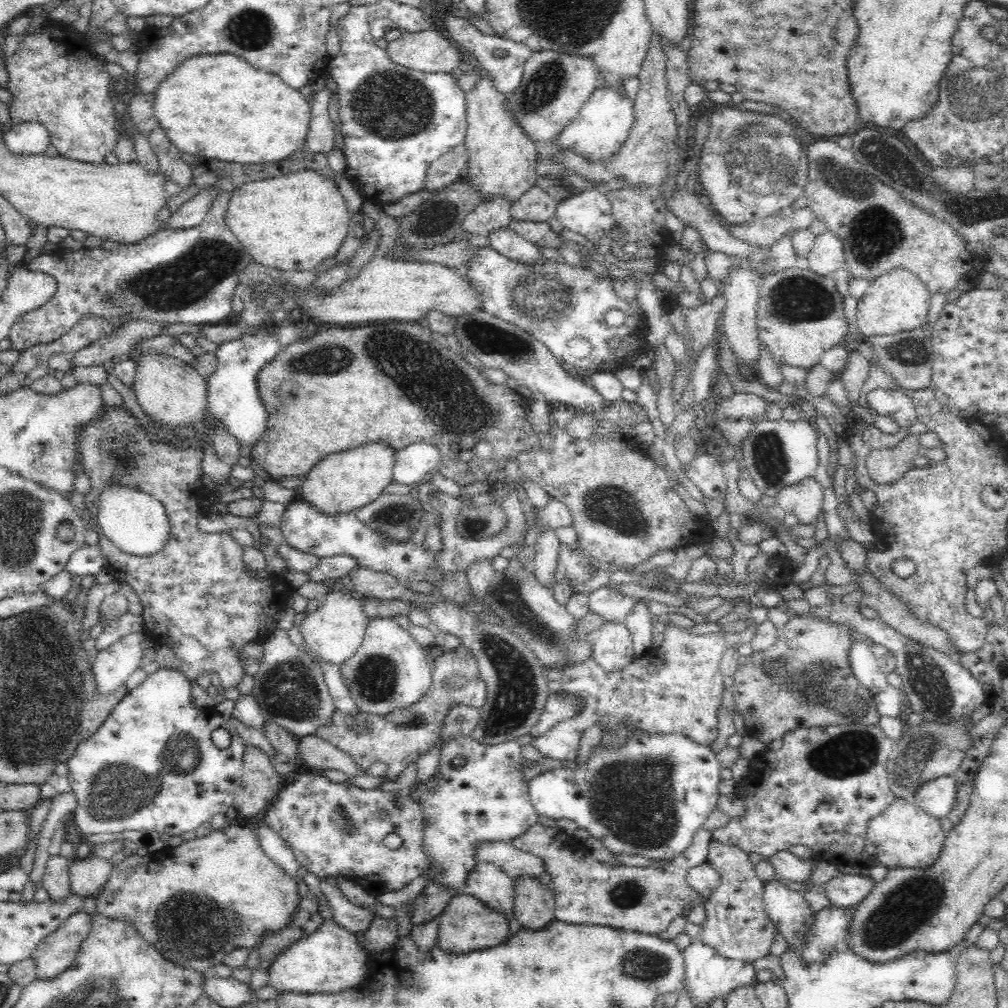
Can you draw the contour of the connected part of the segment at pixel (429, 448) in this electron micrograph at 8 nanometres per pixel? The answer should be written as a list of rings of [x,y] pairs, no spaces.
[[[412,443],[395,452],[393,480],[400,484],[421,483],[432,468],[440,464],[440,453],[434,445]]]

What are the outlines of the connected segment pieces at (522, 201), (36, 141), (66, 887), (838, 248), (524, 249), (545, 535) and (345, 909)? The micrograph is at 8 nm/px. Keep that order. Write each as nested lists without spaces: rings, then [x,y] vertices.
[[[532,184],[532,188],[514,200],[510,215],[516,221],[546,222],[555,216],[556,208],[557,200],[537,184]]]
[[[22,122],[3,132],[6,149],[15,156],[42,154],[48,148],[48,131],[40,122]]]
[[[61,855],[49,857],[43,878],[42,887],[47,890],[49,899],[54,902],[62,902],[71,893],[68,866],[70,860]]]
[[[828,228],[818,234],[808,250],[807,261],[810,269],[824,276],[832,275],[838,268],[845,268],[845,252],[840,238],[830,233]]]
[[[509,227],[498,228],[486,236],[490,246],[500,254],[507,256],[516,262],[536,264],[536,260],[542,258],[542,254],[531,240],[522,238]]]
[[[547,527],[544,531],[538,533],[533,545],[536,550],[536,558],[531,566],[532,574],[538,579],[544,587],[550,587],[553,584],[558,548],[561,542],[556,535],[556,531]]]
[[[326,876],[320,886],[328,905],[333,909],[332,919],[351,933],[367,931],[376,913],[352,904],[337,887],[337,878]]]

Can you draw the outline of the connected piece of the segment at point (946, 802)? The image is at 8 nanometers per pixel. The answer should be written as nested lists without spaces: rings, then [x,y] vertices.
[[[953,775],[926,780],[916,788],[912,800],[934,818],[940,819],[947,816],[956,800],[956,781]]]

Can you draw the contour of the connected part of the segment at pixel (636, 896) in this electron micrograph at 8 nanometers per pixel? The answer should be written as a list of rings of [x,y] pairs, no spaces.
[[[532,824],[524,835],[511,844],[524,852],[534,853],[544,861],[546,872],[554,884],[555,918],[570,924],[599,924],[646,934],[665,932],[672,920],[686,908],[706,902],[686,880],[686,873],[706,863],[711,832],[700,826],[693,842],[682,854],[658,860],[648,866],[608,864],[594,859],[584,843],[557,828]]]

